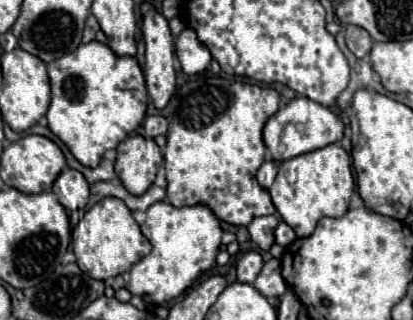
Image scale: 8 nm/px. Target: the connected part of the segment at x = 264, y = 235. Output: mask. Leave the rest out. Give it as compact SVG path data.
M266 215L266 217L256 217L250 225L248 225L248 233L252 237L252 241L260 247L260 249L270 249L270 245L274 243L274 229L278 225L278 217L276 215Z

